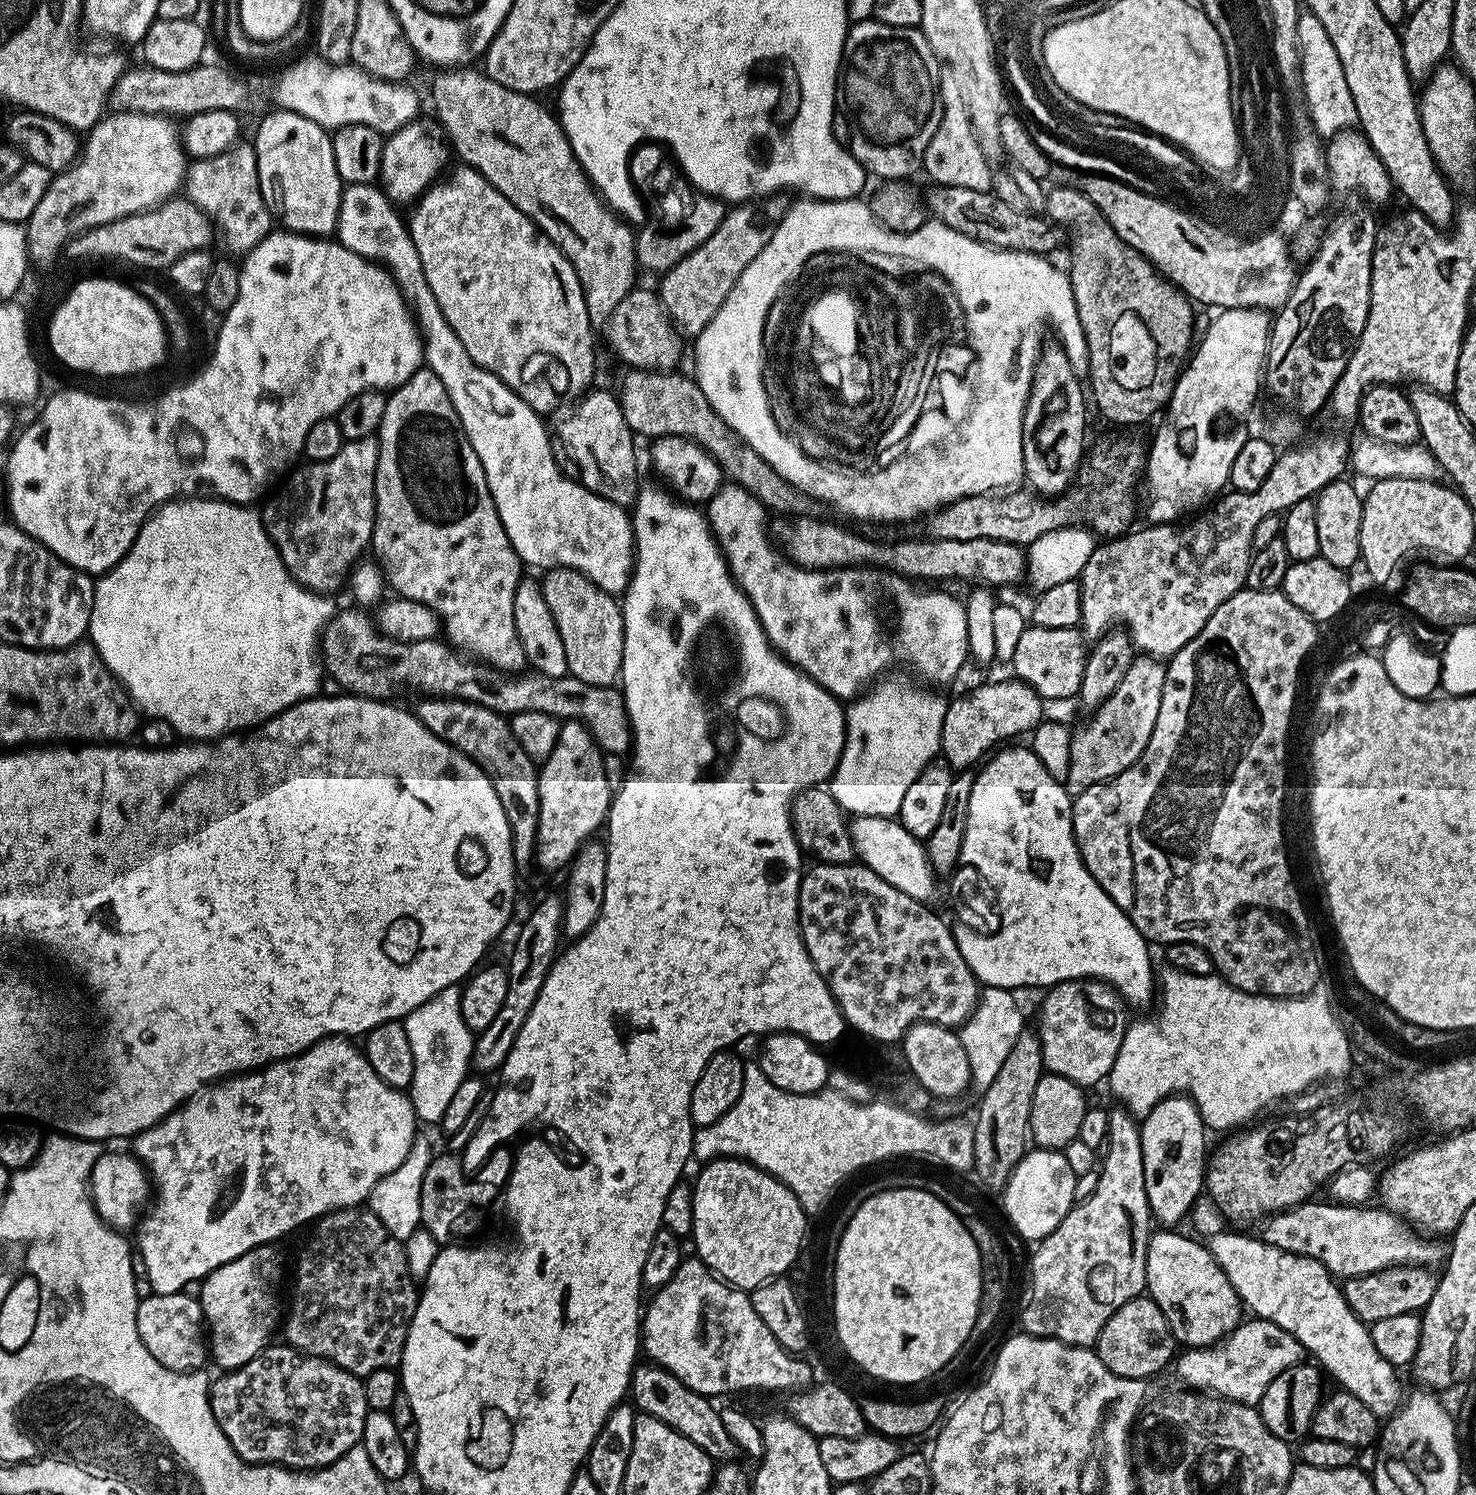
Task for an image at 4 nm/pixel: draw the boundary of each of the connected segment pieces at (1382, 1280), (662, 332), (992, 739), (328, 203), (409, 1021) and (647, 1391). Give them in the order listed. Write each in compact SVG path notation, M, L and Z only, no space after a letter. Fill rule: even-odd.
M1403 1264L1369 1276L1349 1276L1342 1284L1345 1301L1358 1319L1369 1326L1374 1322L1382 1322L1382 1318L1394 1318L1397 1314L1419 1313L1435 1292L1438 1276L1432 1272L1435 1271L1428 1266Z
M633 287L632 291L614 306L606 325L608 344L620 360L628 363L632 370L645 372L671 372L680 360L680 343L682 337L668 319L660 304L660 297L648 288Z
M1019 678L988 682L972 689L948 703L943 718L941 757L955 771L971 769L990 748L997 747L1010 738L1027 735L1044 719L1044 701L1036 692Z
M275 111L261 118L260 125L256 128L256 140L254 139L262 198L281 229L298 232L301 236L331 237L336 231L344 188L338 166L334 166L334 146L329 129L318 126L318 122L310 122L310 118L297 112Z
M453 986L434 994L418 1010L414 1010L403 1021L406 1038L410 1038L410 1050L414 1053L414 1078L410 1099L414 1114L421 1125L439 1125L440 1119L450 1107L450 1098L462 1082L468 1079L472 1067L474 1033L462 1022L462 998L460 988Z
M651 1362L637 1363L632 1370L630 1400L641 1413L666 1422L678 1434L690 1438L694 1446L703 1450L713 1462L732 1462L737 1459L738 1449L734 1438L726 1434L726 1426L722 1426L722 1418L717 1405L709 1397L690 1390L674 1374Z

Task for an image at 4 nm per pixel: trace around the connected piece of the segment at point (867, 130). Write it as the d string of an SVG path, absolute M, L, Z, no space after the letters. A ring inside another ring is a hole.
M874 18L853 23L848 29L848 37L844 43L844 59L840 61L840 74L838 77L838 96L842 101L843 111L848 113L848 127L852 129L850 151L854 159L864 167L865 173L881 176L884 182L900 182L903 176L912 176L921 171L926 154L926 146L930 146L930 138L934 138L934 130L938 130L940 121L940 73L941 65L935 53L932 52L927 40L919 27L899 28L886 26Z

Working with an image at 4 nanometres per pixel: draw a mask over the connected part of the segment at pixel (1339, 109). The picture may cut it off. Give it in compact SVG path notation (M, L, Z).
M1311 18L1301 19L1298 26L1300 39L1300 74L1302 77L1302 96L1308 99L1306 111L1312 117L1312 125L1321 138L1331 138L1339 132L1347 132L1357 123L1354 98L1350 98L1350 86L1342 74L1342 62L1334 51L1334 42L1326 34L1322 22Z

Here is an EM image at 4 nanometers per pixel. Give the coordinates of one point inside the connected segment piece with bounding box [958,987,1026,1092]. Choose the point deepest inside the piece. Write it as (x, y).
(987, 1037)

